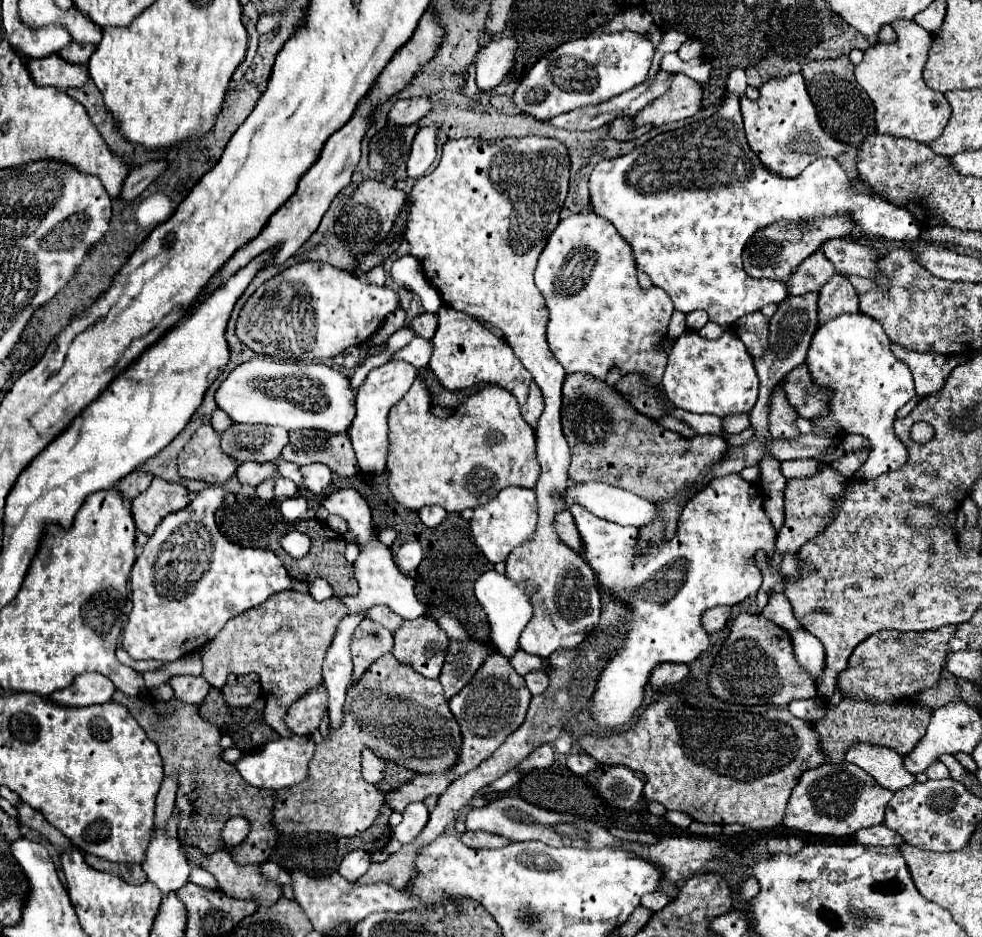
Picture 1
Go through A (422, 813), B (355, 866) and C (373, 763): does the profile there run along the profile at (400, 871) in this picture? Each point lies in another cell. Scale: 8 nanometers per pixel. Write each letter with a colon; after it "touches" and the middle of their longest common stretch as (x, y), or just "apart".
A: touches (409, 844)
B: touches (364, 873)
C: apart

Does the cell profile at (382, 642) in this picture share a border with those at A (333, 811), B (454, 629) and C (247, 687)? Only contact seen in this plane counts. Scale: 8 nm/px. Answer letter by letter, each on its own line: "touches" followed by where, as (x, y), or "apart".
A: touches (370, 665)
B: apart
C: apart

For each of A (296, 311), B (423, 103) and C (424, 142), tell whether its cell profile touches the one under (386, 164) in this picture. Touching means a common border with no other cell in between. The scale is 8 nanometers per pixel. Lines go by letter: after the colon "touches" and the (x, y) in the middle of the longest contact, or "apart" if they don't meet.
A: apart
B: touches (403, 124)
C: touches (409, 153)

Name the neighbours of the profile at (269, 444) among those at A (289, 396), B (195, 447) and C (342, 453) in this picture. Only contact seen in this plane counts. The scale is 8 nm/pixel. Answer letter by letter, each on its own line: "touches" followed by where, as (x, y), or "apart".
A: touches (262, 424)
B: touches (225, 452)
C: touches (286, 445)

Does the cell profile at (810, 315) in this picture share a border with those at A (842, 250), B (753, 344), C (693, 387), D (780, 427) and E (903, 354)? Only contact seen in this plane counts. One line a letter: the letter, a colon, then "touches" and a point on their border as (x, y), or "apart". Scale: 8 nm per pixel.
A: apart
B: touches (766, 340)
C: touches (758, 385)
D: touches (768, 410)
E: apart

